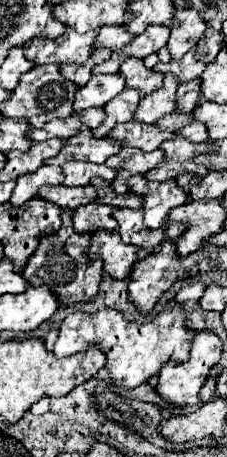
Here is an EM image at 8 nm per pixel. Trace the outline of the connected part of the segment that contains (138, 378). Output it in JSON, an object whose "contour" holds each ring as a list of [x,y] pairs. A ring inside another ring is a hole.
{"contour":[[[178,300],[166,302],[162,312],[158,312],[152,320],[144,324],[128,322],[124,314],[118,314],[118,310],[110,308],[90,314],[88,318],[84,312],[72,312],[60,324],[60,336],[54,344],[54,354],[62,358],[86,350],[90,344],[96,344],[108,358],[106,366],[110,368],[112,382],[116,386],[134,388],[146,382],[150,376],[158,374],[162,364],[166,364],[168,360],[186,362],[190,356],[192,334],[194,332],[186,326],[186,310]]]}

